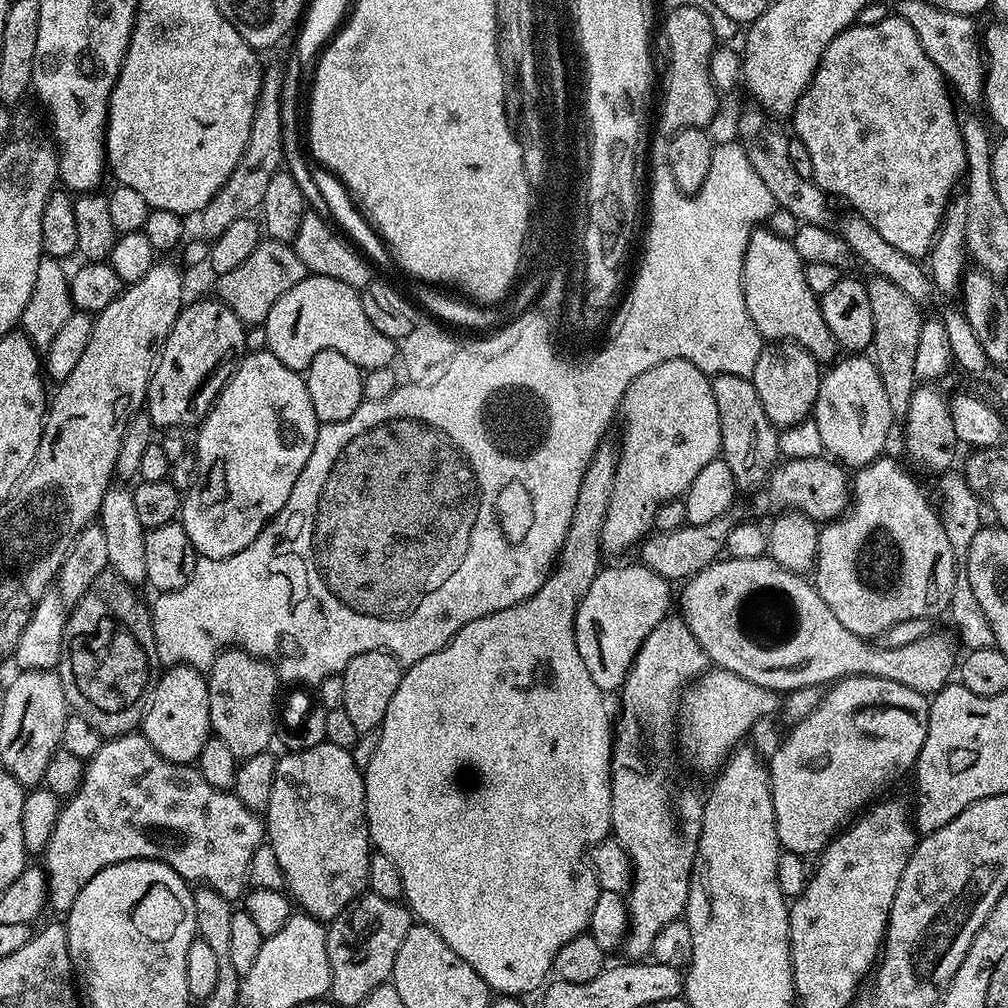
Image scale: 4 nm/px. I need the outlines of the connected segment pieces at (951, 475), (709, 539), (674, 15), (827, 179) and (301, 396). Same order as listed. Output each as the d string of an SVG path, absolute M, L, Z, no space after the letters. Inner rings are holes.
M949 470L940 477L940 494L942 496L942 506L940 505L943 529L946 530L946 538L950 541L951 549L954 550L956 560L956 574L954 582L954 593L951 594L951 602L948 607L958 636L967 651L974 649L986 649L995 645L995 636L990 628L990 622L986 619L986 614L982 611L982 606L978 603L978 598L974 597L974 590L970 587L968 572L965 569L965 562L968 560L970 543L978 534L978 530L983 527L978 513L978 506L981 501L979 496L972 491L968 485L968 480L963 471Z
M725 514L714 518L714 522L705 524L689 524L682 530L672 530L670 532L653 531L639 545L639 563L645 564L650 570L670 582L687 582L700 573L703 568L709 568L721 559L722 553L728 547L730 534L736 528L737 517L732 514Z
M694 6L673 8L664 20L664 36L668 39L668 81L664 84L664 101L660 104L658 123L664 132L677 132L687 128L707 129L716 116L721 97L710 78L710 58L718 41L710 26L710 18Z
M889 14L885 20L877 24L853 24L845 32L838 34L838 38L830 42L830 46L826 46L826 54L822 54L820 65L812 75L812 81L808 83L808 88L790 117L790 123L796 127L795 139L801 140L806 150L810 150L810 160L814 162L812 179L816 181L817 186L829 197L841 196L842 199L849 200L852 203L851 211L855 215L866 218L866 222L870 222L870 226L874 226L874 230L878 230L878 234L882 234L882 238L886 238L890 246L913 258L924 258L931 252L932 242L940 230L940 223L944 221L944 210L957 191L956 183L959 180L961 183L965 179L968 167L964 135L960 133L961 121L956 120L956 108L952 105L948 92L950 94L949 85L938 66L930 62L926 50L922 50L918 34L914 34L914 26L910 26L910 22L906 22L898 14Z
M267 350L248 352L241 359L240 365L232 373L228 383L218 394L216 401L213 402L212 409L208 411L195 429L195 432L197 431L196 444L194 440L196 478L192 481L191 488L183 493L180 523L186 530L186 534L189 535L190 542L201 559L224 560L227 557L232 557L239 550L244 550L264 529L265 525L280 512L282 506L286 504L286 498L290 498L290 490L294 486L294 482L298 482L298 474L302 474L306 462L310 462L310 450L314 450L314 442L319 429L320 424L314 414L314 406L310 402L310 390L301 373L290 370L290 366L282 366L282 362L278 362L278 358L274 358L274 354Z

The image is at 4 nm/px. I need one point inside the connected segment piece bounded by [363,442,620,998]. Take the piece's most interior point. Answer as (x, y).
(492, 781)

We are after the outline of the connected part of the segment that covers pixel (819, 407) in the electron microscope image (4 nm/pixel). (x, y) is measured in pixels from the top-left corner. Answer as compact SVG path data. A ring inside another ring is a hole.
M848 354L837 359L832 368L820 377L820 389L814 409L814 421L821 434L824 452L831 459L847 466L852 470L864 468L870 462L885 455L888 444L888 435L892 432L894 421L892 418L889 399L883 386L882 378L876 366L876 361L868 354Z

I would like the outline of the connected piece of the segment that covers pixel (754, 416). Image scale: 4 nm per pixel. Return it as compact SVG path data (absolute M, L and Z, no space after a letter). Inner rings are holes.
M722 373L713 375L711 381L714 402L718 402L722 458L734 474L737 489L759 489L767 481L772 469L777 467L782 456L778 429L770 422L770 418L766 418L762 398L758 398L758 390L754 390L749 377Z

